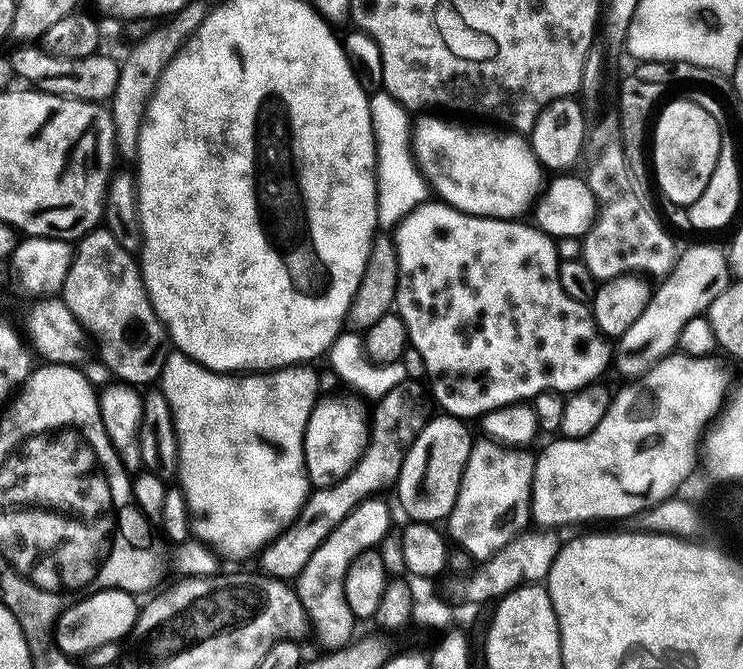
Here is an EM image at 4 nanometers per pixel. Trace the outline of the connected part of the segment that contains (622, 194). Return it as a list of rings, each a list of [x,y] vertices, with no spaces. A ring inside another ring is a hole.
[[[607,144],[593,162],[586,179],[590,190],[596,195],[598,217],[592,229],[582,238],[582,259],[590,274],[594,274],[600,282],[619,276],[620,273],[666,274],[676,263],[678,248],[672,245],[671,238],[664,233],[665,225],[661,217],[652,216],[651,210],[639,196],[640,192],[632,183],[626,158],[623,157],[622,144]]]

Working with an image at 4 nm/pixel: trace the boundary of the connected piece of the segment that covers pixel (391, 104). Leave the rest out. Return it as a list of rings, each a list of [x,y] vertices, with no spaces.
[[[383,90],[371,93],[368,105],[376,135],[376,223],[381,229],[392,230],[413,208],[429,199],[430,188],[412,154],[410,116],[404,105]]]

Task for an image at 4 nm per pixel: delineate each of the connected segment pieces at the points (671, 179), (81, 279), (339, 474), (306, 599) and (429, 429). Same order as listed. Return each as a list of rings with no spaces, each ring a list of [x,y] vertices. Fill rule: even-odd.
[[[689,98],[672,100],[661,110],[656,129],[650,132],[650,168],[656,171],[656,184],[663,199],[687,206],[706,190],[706,182],[710,182],[710,174],[718,166],[720,122]]]
[[[93,230],[87,236],[80,237],[74,248],[72,265],[66,274],[62,301],[90,337],[91,343],[96,343],[96,348],[100,351],[98,360],[117,381],[133,386],[148,384],[151,380],[152,383],[159,381],[166,355],[164,323],[160,321],[150,302],[137,257],[123,248],[114,234],[107,230]]]
[[[328,394],[317,399],[306,426],[304,469],[308,471],[308,483],[313,489],[328,488],[343,479],[356,468],[370,443],[370,412],[364,409],[365,401],[355,395],[340,395]]]
[[[373,498],[359,504],[331,532],[326,542],[322,542],[322,546],[318,546],[314,554],[310,554],[310,562],[306,562],[299,576],[295,577],[296,597],[302,602],[304,612],[308,616],[311,635],[316,635],[317,642],[326,648],[324,650],[343,648],[354,639],[352,631],[355,630],[358,620],[346,602],[344,579],[350,562],[354,562],[358,554],[375,549],[390,531],[388,508],[382,501],[383,499]]]
[[[433,415],[404,453],[402,470],[395,482],[394,493],[400,499],[400,508],[409,521],[418,524],[436,524],[447,521],[454,510],[462,474],[470,458],[474,435],[459,416]]]

